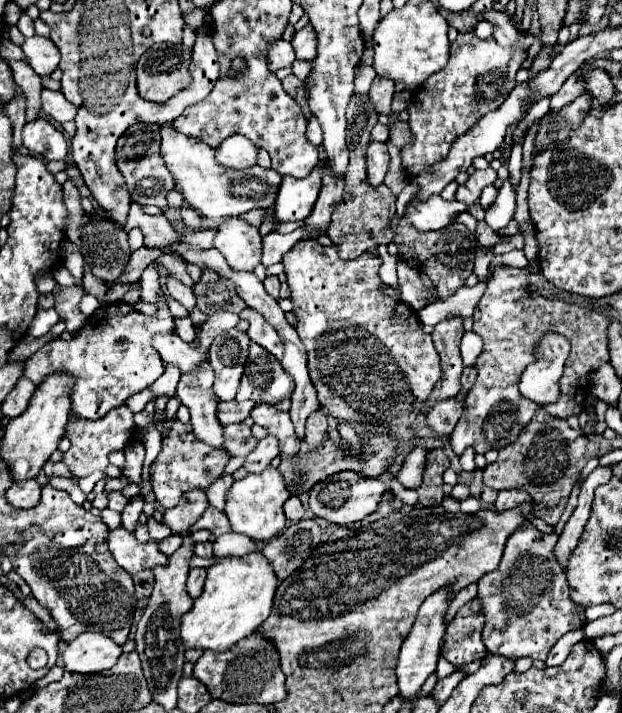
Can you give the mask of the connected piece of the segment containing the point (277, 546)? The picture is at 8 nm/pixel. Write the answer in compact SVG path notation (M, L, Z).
M302 519L266 543L262 553L274 565L276 575L280 579L286 579L286 575L292 575L306 561L306 555L312 555L314 547L318 545L320 527L314 519Z

